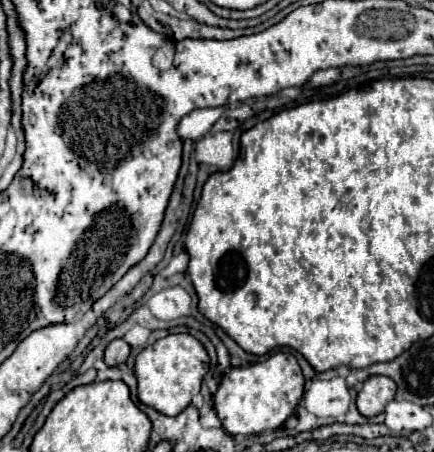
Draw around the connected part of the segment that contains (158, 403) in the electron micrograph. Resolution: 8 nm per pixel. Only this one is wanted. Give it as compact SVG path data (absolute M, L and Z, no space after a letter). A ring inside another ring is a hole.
M171 333L145 347L135 361L135 375L139 381L139 401L157 409L163 415L181 413L201 389L201 381L209 371L207 349L189 333Z

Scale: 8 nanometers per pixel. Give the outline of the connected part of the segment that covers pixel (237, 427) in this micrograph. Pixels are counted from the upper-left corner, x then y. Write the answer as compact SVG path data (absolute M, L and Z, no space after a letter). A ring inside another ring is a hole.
M273 353L263 363L247 367L233 367L223 379L215 393L215 411L223 427L231 435L253 435L267 429L277 429L297 407L303 397L305 377L301 367L291 353Z

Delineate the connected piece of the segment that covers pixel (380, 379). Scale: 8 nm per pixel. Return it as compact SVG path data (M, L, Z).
M373 375L363 383L357 395L357 409L361 415L371 419L385 411L387 403L395 397L395 393L397 393L397 383L393 383L393 379L385 375Z

